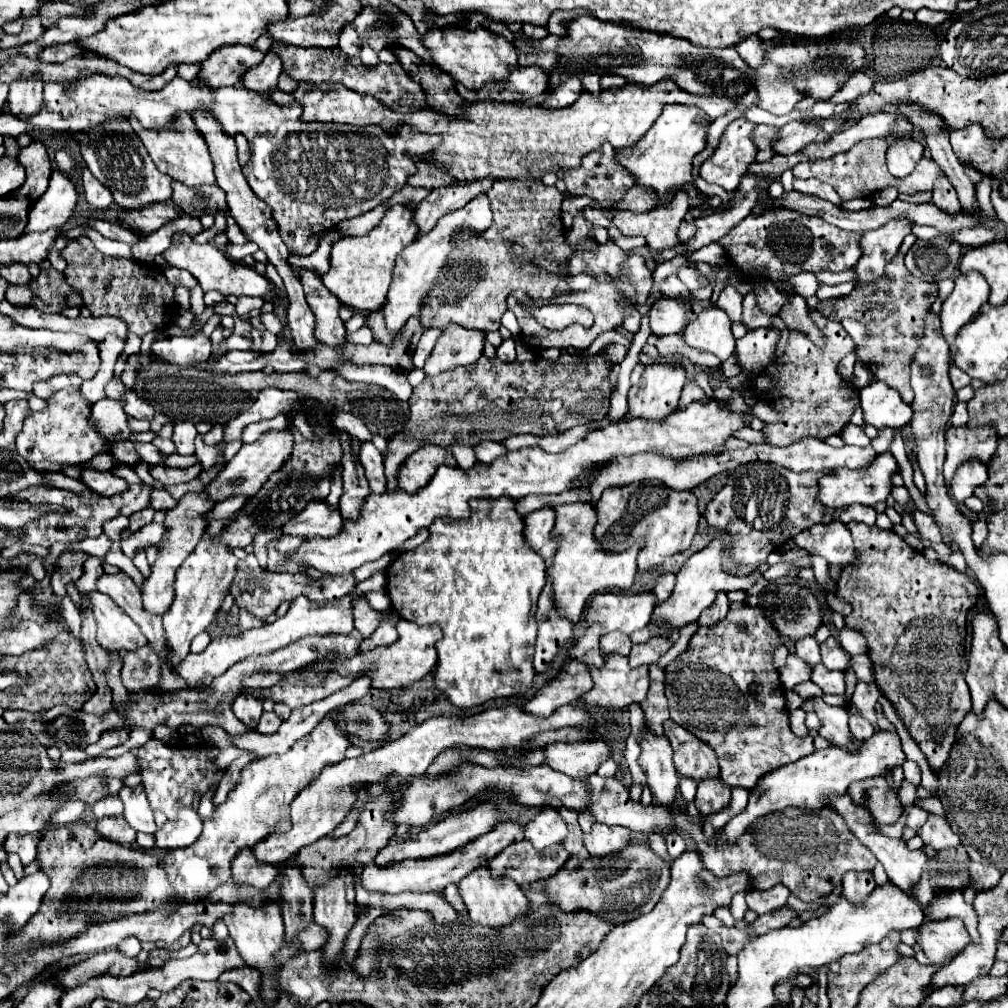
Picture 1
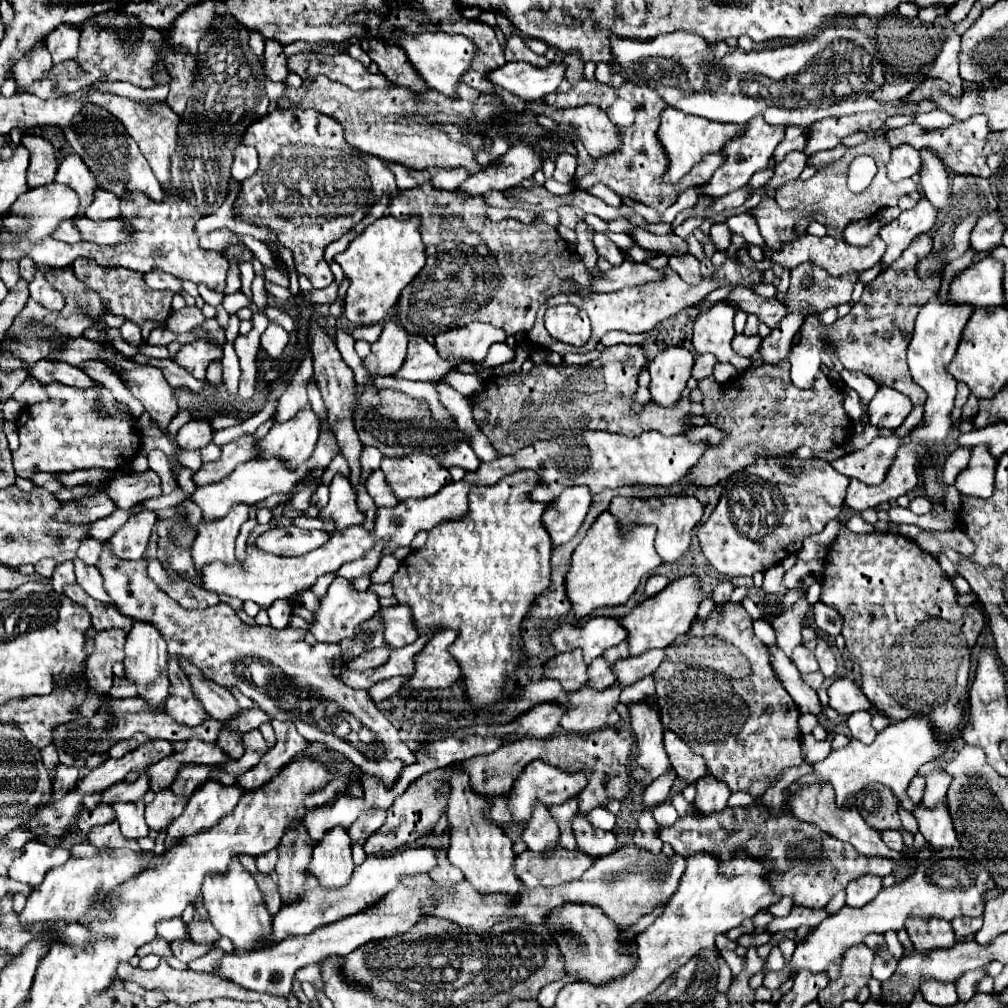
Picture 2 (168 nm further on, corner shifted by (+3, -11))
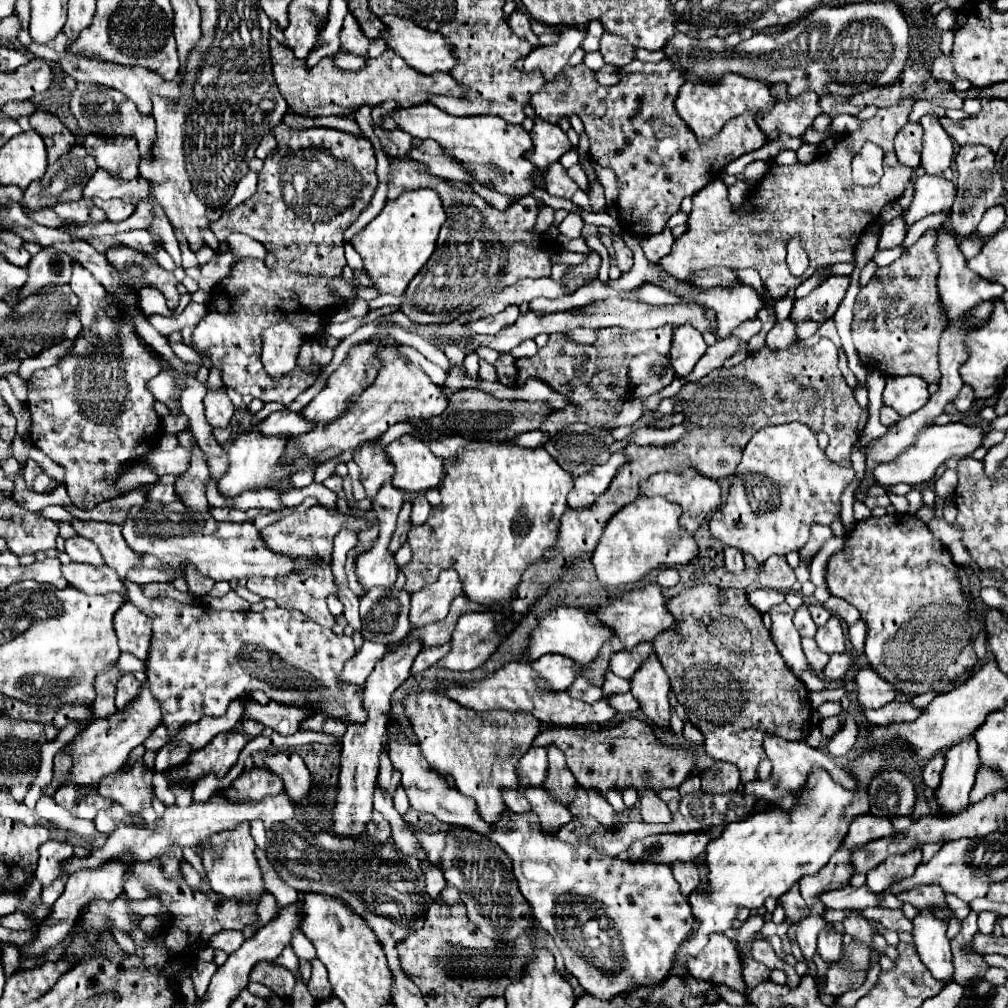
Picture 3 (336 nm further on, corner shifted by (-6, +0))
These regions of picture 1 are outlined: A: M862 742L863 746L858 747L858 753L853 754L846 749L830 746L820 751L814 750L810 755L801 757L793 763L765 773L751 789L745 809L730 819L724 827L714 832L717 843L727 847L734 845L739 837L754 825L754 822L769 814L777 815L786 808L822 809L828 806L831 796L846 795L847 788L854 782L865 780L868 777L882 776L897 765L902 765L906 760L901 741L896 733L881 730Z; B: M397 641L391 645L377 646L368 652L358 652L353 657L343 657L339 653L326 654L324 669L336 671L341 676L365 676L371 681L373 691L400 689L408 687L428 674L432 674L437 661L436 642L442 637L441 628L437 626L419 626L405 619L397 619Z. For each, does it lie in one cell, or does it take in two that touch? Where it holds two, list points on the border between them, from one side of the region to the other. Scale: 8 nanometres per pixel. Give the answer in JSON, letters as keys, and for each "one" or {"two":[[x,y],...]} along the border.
{"A":"one","B":"one"}

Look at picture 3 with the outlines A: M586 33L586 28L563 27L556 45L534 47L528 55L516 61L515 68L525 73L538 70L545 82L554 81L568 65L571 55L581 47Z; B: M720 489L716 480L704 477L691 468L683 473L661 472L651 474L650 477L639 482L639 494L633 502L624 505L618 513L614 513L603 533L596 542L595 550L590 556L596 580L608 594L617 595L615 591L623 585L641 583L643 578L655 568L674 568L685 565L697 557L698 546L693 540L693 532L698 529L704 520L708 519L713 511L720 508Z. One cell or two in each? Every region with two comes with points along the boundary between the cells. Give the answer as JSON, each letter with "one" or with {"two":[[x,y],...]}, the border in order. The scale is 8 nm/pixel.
{"A":"one","B":{"two":[[639,494],[647,497],[659,495],[676,503],[679,506],[678,523],[691,534]]}}

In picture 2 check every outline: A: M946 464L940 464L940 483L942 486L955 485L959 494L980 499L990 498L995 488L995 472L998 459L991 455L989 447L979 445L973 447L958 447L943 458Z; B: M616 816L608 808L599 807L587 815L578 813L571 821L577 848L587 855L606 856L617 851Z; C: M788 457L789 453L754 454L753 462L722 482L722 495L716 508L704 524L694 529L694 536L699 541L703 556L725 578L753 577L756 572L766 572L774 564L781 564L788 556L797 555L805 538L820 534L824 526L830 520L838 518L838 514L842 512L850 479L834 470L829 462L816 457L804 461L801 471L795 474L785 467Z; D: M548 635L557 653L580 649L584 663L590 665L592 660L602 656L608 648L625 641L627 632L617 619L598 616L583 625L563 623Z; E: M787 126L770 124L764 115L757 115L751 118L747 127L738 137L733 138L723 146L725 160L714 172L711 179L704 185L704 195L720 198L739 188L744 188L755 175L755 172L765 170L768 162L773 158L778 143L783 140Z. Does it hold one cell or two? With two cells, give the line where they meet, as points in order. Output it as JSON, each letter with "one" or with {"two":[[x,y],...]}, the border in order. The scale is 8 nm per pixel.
{"A":{"two":[[971,447],[967,464],[956,476],[955,484]]},"B":{"two":[[586,816],[594,826],[612,831]]},"C":"one","D":"one","E":"one"}

